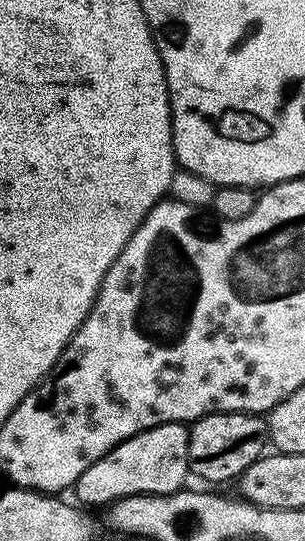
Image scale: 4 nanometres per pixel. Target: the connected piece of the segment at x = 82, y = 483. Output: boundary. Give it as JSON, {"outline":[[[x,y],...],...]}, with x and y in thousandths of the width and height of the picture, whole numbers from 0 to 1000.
{"outline":[[[610,782],[518,784],[387,821],[315,858],[298,858],[266,884],[252,884],[239,904],[243,922],[262,933],[361,933],[364,926],[403,917],[502,913],[538,917],[590,908],[620,887],[620,791]]]}

